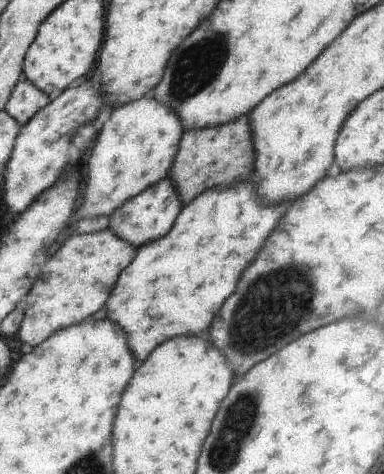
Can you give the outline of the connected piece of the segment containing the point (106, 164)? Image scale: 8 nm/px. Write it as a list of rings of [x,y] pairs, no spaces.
[[[153,95],[112,110],[110,119],[99,130],[87,160],[89,204],[85,198],[85,206],[75,212],[75,218],[81,220],[85,216],[110,217],[125,202],[143,194],[149,186],[163,182],[176,161],[183,137],[184,126],[181,118],[165,106],[165,103],[155,100]]]

